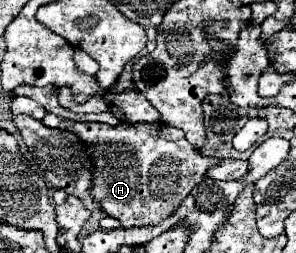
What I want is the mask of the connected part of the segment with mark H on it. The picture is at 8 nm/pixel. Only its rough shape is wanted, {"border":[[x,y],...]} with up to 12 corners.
{"border":[[74,123],[92,195],[124,229],[164,221],[220,163],[164,123]]}

